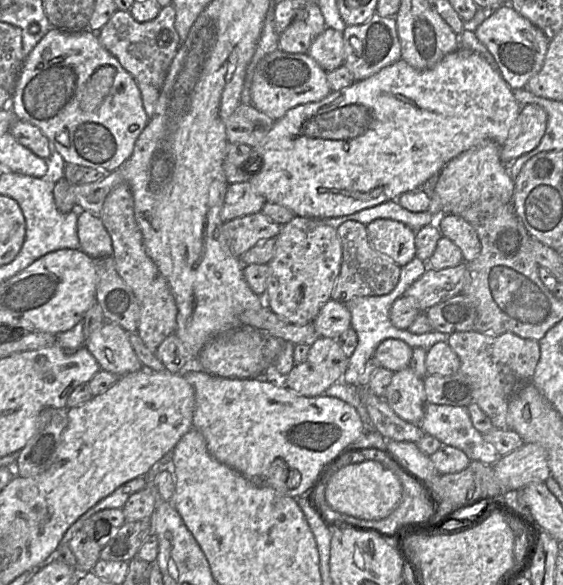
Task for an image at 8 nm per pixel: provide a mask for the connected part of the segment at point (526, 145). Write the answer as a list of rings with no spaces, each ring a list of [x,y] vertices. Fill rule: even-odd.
[[[538,104],[521,106],[520,114],[500,148],[500,160],[508,165],[533,150],[541,141],[547,126],[547,113]]]

